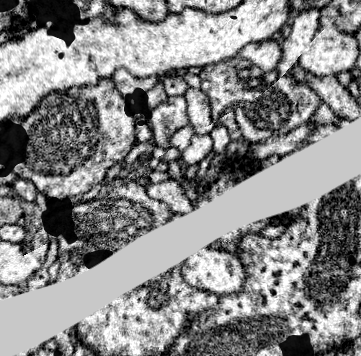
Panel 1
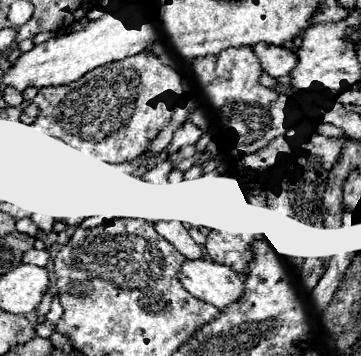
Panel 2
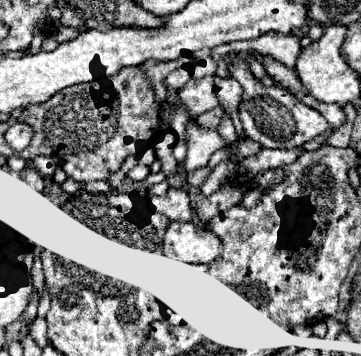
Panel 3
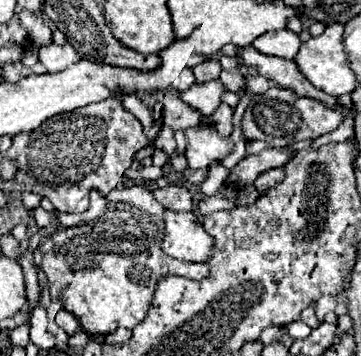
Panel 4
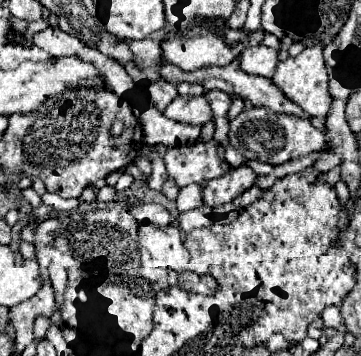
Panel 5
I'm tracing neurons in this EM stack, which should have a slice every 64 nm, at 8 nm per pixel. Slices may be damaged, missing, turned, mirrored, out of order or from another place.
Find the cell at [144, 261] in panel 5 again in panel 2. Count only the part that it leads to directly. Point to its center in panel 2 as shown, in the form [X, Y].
[209, 281]

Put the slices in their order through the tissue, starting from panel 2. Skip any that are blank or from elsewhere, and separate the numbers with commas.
2, 1, 3, 4, 5

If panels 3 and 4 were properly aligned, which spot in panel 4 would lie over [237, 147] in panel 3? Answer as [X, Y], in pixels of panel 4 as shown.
[237, 152]

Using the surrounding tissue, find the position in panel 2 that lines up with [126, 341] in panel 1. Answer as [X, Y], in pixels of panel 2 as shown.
[117, 341]

